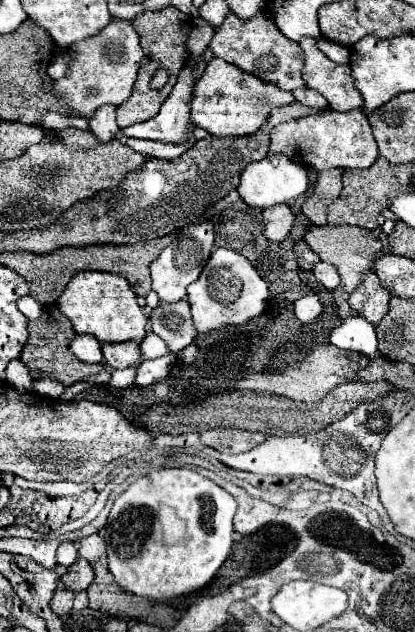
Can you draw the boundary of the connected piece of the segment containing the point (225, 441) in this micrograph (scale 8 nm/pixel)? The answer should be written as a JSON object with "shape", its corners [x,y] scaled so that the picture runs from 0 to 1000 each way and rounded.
{"shape":[[[518,676],[484,685],[484,701],[537,717],[586,717],[639,695],[629,682],[586,682],[571,676]]]}

